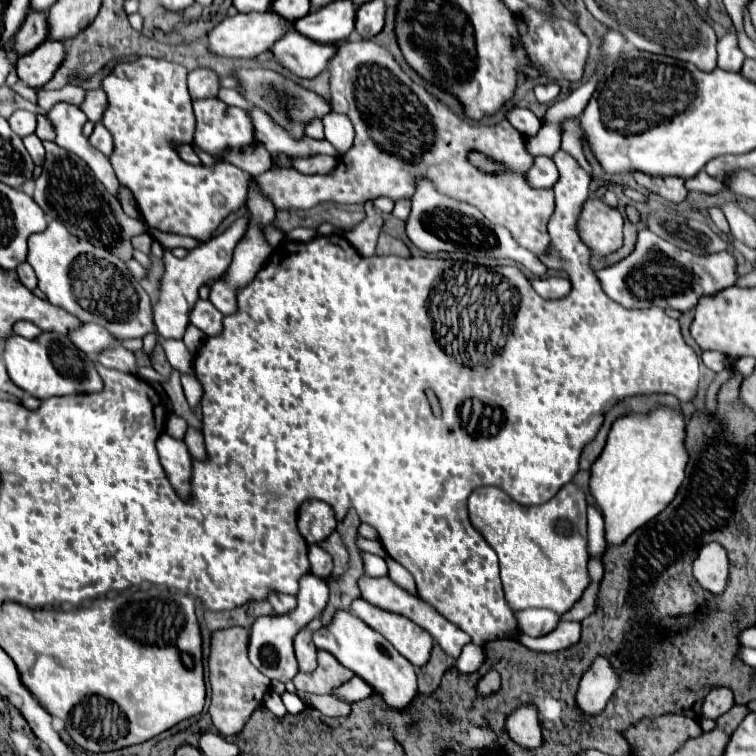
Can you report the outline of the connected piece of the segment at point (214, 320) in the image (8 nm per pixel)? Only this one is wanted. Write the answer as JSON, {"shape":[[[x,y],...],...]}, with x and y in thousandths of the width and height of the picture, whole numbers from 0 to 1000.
{"shape":[[[263,396],[261,403],[253,409],[250,419],[253,419],[253,430],[266,435],[271,443],[290,443],[290,438],[295,435],[292,430],[295,417],[282,406],[279,398]]]}

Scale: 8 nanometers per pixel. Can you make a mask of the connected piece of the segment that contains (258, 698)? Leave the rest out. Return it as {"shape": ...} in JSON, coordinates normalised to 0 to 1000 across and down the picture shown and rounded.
{"shape":[[[303,829],[284,835],[279,843],[279,869],[276,869],[276,901],[279,901],[279,935],[282,959],[295,972],[311,972],[321,964],[324,954],[332,948],[335,938],[345,935],[348,919],[356,914],[358,898],[353,898],[327,869],[329,835],[321,829]]]}

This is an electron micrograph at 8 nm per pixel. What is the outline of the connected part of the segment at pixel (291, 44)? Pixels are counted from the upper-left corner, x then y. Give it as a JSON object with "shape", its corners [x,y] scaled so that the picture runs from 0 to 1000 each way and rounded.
{"shape":[[[385,41],[374,52],[369,52],[358,67],[382,94],[396,102],[411,104],[435,86],[443,65],[443,60],[422,60],[419,54],[409,54],[409,49],[401,49],[398,44]]]}

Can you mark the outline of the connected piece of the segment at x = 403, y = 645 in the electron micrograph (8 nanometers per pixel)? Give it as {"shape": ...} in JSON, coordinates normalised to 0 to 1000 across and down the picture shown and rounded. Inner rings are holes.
{"shape":[[[483,792],[467,795],[464,808],[485,824],[491,832],[504,837],[538,874],[544,874],[549,882],[565,880],[573,858],[573,845],[565,835],[560,835],[554,827],[541,821],[533,813],[507,808]]]}

